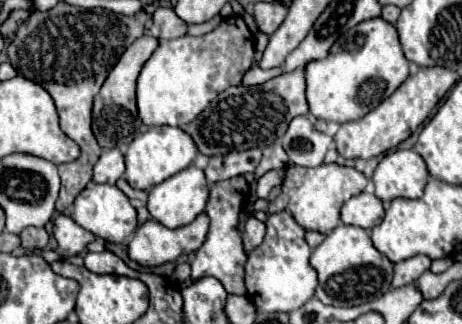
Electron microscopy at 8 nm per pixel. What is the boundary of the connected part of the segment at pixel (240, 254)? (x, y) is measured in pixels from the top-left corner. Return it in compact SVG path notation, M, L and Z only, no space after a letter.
M242 175L212 183L210 199L206 205L206 213L210 217L210 231L204 245L196 251L196 259L192 261L192 279L202 277L216 277L224 289L232 295L246 295L244 287L244 265L246 265L246 251L242 247L242 237L238 233L238 215L240 209L250 195L250 187Z

